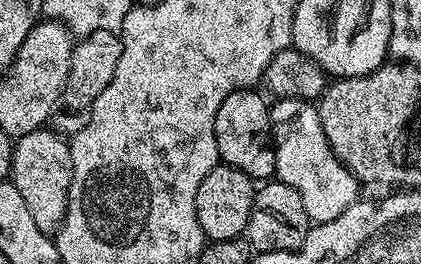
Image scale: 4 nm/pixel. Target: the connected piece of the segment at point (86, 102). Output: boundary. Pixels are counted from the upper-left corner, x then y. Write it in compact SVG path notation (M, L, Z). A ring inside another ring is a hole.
M112 31L92 32L87 38L78 38L75 41L66 86L62 90L60 105L52 115L52 126L57 133L72 136L88 124L92 104L96 104L96 96L100 96L104 88L108 88L116 72L116 64L120 64L121 51L122 39Z

